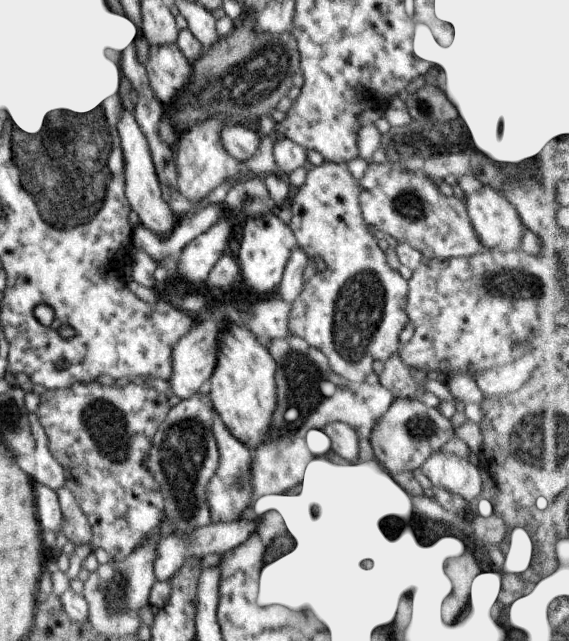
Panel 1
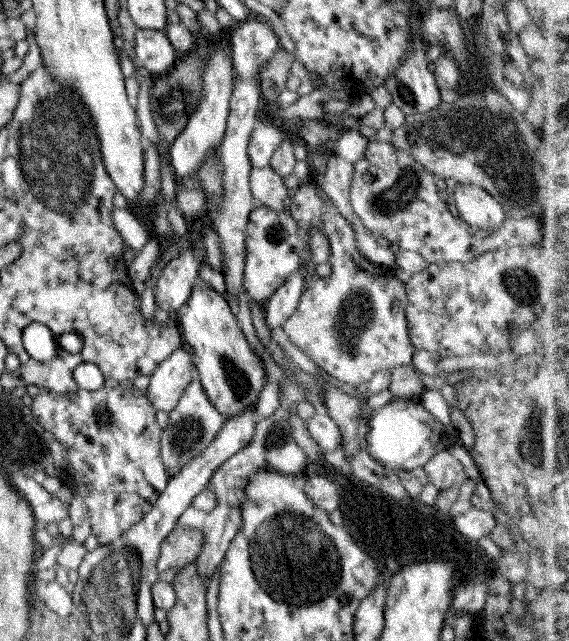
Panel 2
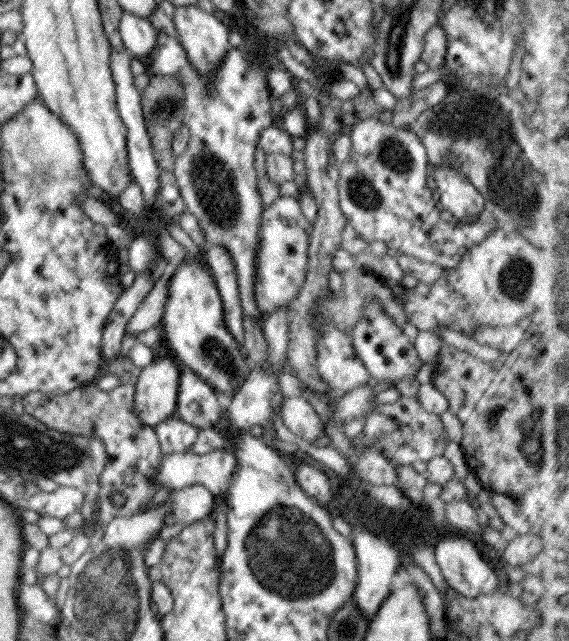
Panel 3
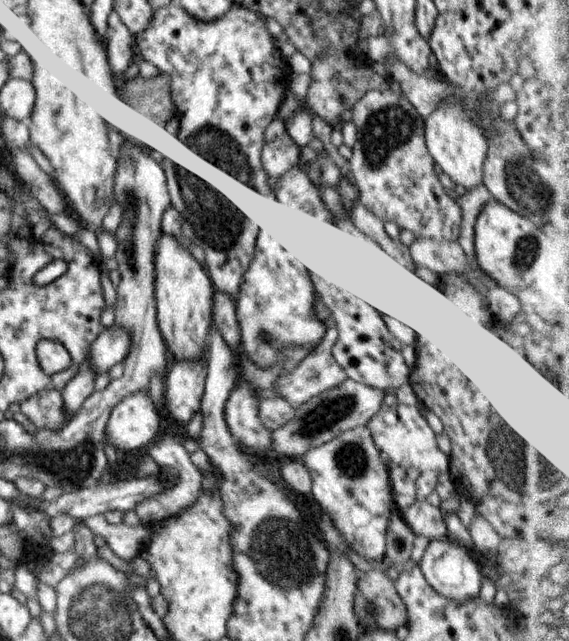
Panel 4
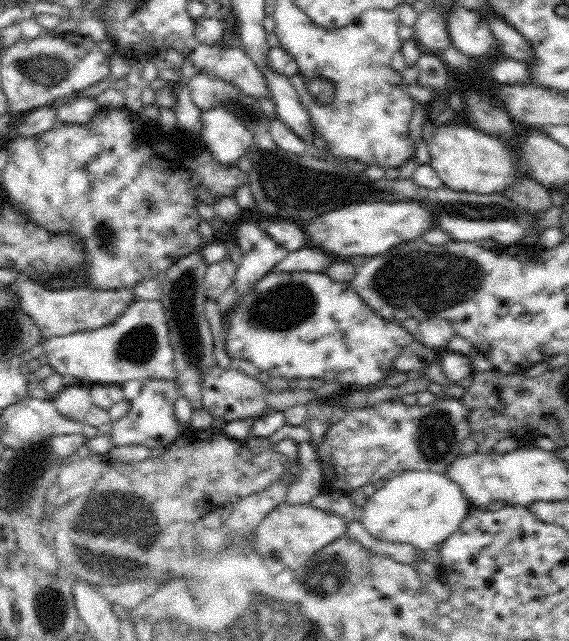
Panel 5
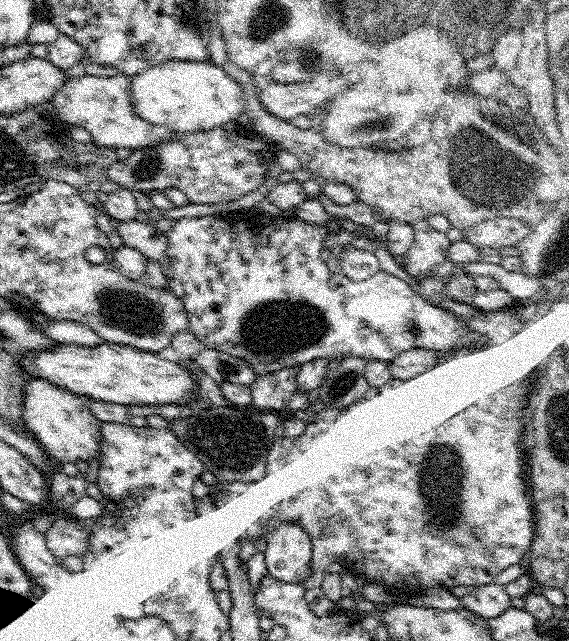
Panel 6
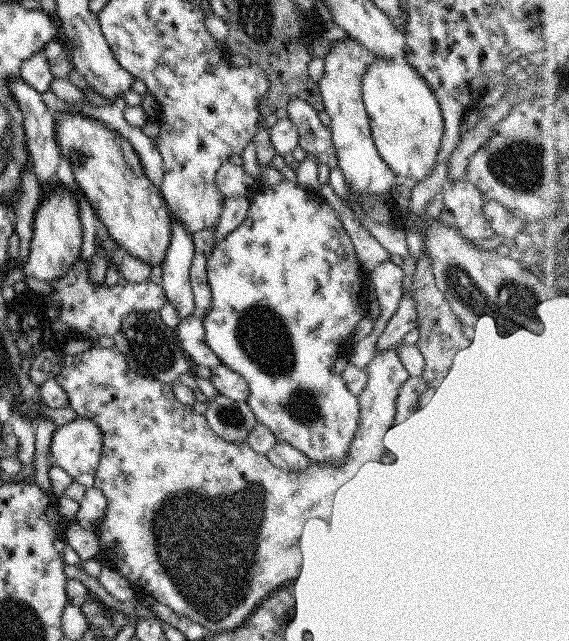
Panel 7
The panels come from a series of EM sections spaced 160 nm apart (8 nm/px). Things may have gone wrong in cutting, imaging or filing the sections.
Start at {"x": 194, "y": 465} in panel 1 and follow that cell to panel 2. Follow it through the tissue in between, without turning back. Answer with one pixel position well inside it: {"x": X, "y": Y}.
{"x": 194, "y": 425}

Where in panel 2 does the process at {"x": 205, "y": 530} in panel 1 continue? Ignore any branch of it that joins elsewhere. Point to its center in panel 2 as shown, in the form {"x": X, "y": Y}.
{"x": 183, "y": 547}

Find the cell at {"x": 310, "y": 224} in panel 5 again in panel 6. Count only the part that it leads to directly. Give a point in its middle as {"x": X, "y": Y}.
{"x": 116, "y": 374}

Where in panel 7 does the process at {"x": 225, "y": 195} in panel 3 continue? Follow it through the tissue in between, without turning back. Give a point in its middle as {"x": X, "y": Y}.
{"x": 208, "y": 111}

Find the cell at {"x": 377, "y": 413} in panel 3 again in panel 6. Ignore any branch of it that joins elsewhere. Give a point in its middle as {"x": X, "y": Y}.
{"x": 432, "y": 245}

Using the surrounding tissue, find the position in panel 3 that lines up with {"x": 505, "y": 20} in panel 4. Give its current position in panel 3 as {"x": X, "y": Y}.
{"x": 499, "y": 28}

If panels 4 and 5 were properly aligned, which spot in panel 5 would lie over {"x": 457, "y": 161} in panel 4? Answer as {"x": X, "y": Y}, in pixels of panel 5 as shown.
{"x": 381, "y": 512}

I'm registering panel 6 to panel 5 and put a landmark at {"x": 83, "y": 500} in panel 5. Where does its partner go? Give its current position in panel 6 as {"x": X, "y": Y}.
{"x": 524, "y": 199}

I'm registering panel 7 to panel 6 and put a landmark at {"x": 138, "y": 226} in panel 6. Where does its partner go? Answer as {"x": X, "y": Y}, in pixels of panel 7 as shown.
{"x": 279, "y": 164}

